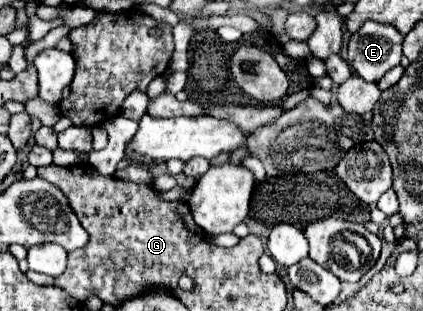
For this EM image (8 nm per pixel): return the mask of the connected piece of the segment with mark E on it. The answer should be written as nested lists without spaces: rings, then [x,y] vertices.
[[[368,20],[348,44],[348,62],[368,82],[378,82],[390,68],[400,64],[404,36],[388,24]]]

